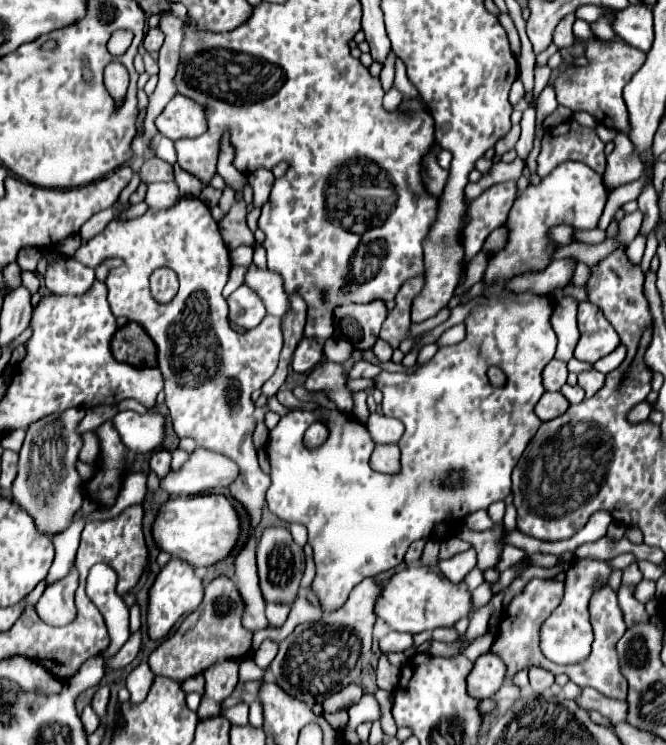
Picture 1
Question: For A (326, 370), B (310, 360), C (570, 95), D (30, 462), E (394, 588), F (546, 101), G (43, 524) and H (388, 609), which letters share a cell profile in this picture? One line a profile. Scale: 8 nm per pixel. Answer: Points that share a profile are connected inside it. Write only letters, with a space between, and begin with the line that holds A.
A
B
C
D G
E H
F

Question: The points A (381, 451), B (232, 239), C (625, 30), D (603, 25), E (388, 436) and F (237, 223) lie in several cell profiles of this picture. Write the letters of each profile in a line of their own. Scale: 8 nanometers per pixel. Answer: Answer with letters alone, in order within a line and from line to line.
A
B F
C
D
E

